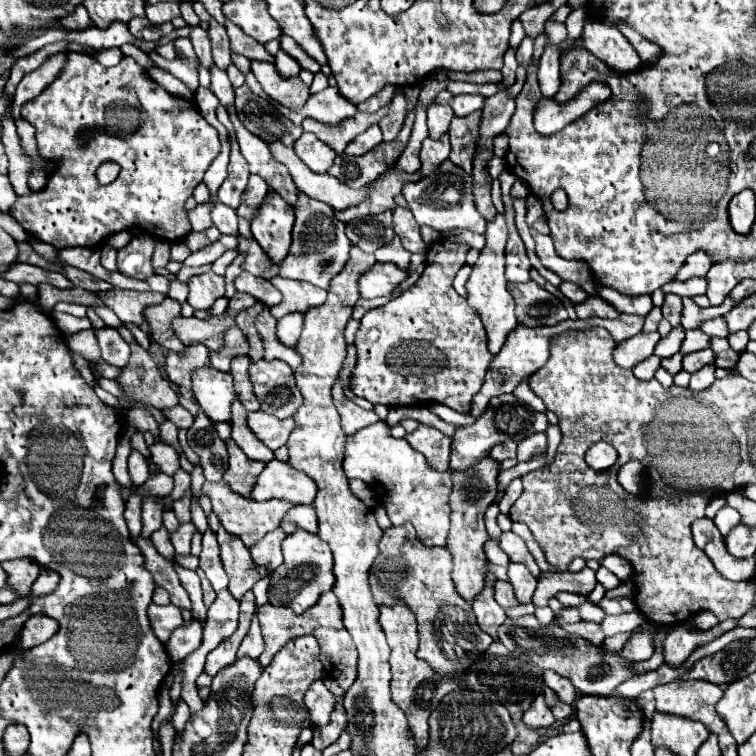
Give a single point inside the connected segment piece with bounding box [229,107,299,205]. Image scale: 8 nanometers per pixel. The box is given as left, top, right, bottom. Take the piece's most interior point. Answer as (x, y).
(256, 152)

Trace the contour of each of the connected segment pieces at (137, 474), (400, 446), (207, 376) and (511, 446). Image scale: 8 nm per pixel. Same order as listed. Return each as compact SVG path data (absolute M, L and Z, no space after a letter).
M131 451L131 455L129 455L129 477L131 477L131 483L135 487L143 485L147 481L147 477L149 477L147 461L139 451Z
M377 421L355 435L347 437L343 471L349 479L357 477L365 481L385 507L391 523L411 523L417 531L417 539L425 547L437 547L447 543L449 533L449 493L451 493L451 471L439 473L431 469L425 457L411 449L405 439L395 439L383 421Z
M199 367L191 375L193 395L201 411L215 423L231 421L231 403L237 399L231 373L217 371L215 367Z
M509 439L509 441L505 441L505 443L499 443L497 447L493 447L493 451L489 453L495 461L505 461L505 459L515 459L515 455L517 455L517 441L513 441L513 439Z

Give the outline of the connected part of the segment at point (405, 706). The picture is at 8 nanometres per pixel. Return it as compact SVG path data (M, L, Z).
M397 603L393 609L381 607L381 615L379 615L379 623L387 635L387 643L391 647L391 693L393 693L393 701L395 705L407 715L409 721L409 733L415 739L415 745L419 749L425 749L429 745L429 715L431 711L439 705L439 701L451 693L453 689L461 687L457 681L453 679L445 679L439 673L435 673L425 661L417 659L416 652L419 647L419 638L417 631L417 623L415 623L415 615L403 605Z

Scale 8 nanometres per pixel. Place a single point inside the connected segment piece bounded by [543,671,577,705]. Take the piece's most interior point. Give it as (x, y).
(565, 691)

